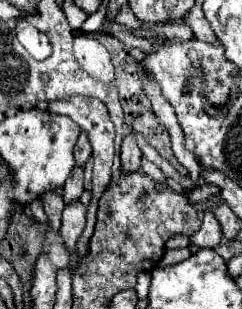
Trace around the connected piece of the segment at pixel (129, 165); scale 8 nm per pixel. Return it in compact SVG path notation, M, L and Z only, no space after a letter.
M126 134L122 140L122 172L136 172L140 168L142 152L134 140L134 134Z

